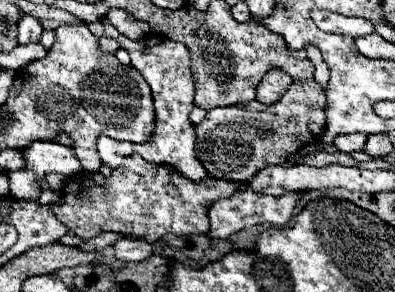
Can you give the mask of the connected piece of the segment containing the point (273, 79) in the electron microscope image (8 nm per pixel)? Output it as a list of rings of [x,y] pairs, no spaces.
[[[272,68],[266,72],[262,82],[256,88],[256,100],[262,104],[274,104],[282,98],[286,88],[292,84],[292,76],[282,72],[280,68]]]

